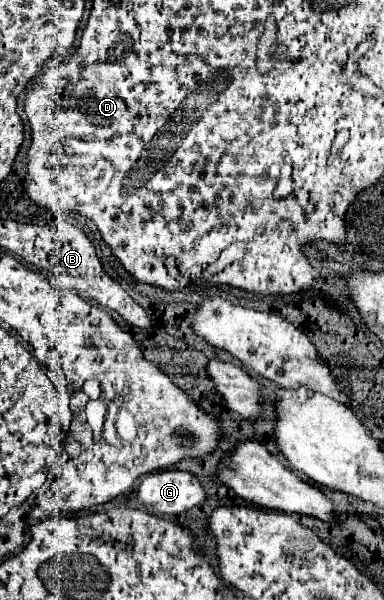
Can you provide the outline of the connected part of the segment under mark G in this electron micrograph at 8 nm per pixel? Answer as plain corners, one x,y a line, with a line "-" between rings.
162,470
148,474
138,490
138,500
152,514
182,514
206,500
198,478
184,470

